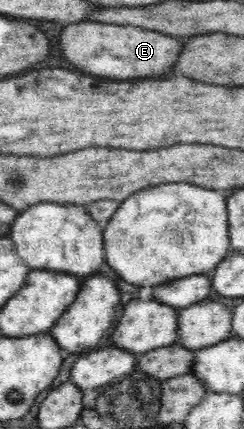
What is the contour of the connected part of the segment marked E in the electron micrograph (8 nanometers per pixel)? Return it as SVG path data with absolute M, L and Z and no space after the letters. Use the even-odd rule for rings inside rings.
M78 23L68 25L62 29L60 37L60 53L66 61L74 67L92 73L92 75L112 75L112 79L130 79L130 77L154 77L154 75L171 75L180 49L183 48L183 39L168 36L156 31L134 27L132 25L104 25L104 23ZM100 55L112 55L116 59L124 59L124 63L104 61Z

